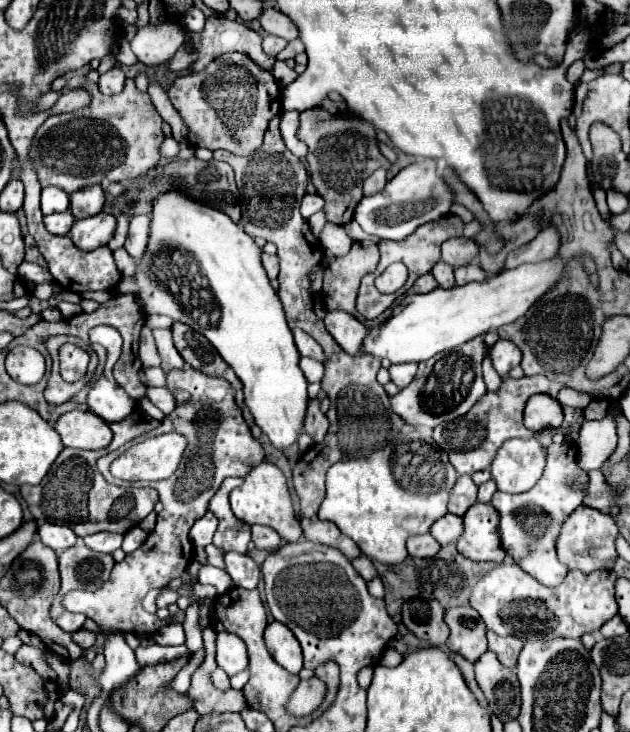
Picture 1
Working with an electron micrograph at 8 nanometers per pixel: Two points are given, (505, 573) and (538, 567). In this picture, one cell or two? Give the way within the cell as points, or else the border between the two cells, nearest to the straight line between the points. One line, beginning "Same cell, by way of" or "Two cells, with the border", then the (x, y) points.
Two cells, with the border (510, 559), (518, 564), (520, 568), (523, 568), (524, 572), (539, 580), (544, 586), (554, 587), (561, 584), (569, 571)

